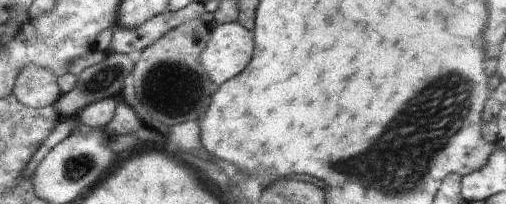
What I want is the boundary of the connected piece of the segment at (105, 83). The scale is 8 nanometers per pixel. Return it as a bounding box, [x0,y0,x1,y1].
[53,54,134,119]

